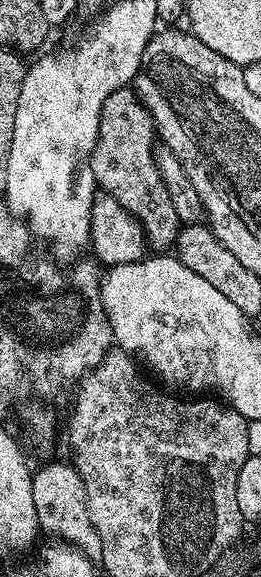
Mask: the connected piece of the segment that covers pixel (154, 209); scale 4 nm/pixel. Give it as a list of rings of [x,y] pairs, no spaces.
[[[125,86],[104,100],[104,108],[100,112],[100,132],[90,157],[90,167],[97,185],[105,193],[116,196],[126,211],[142,223],[149,249],[166,252],[178,241],[180,223],[172,199],[168,197],[168,188],[164,188],[164,180],[160,180],[160,168],[156,168],[155,142],[152,116],[137,93],[130,86]]]

